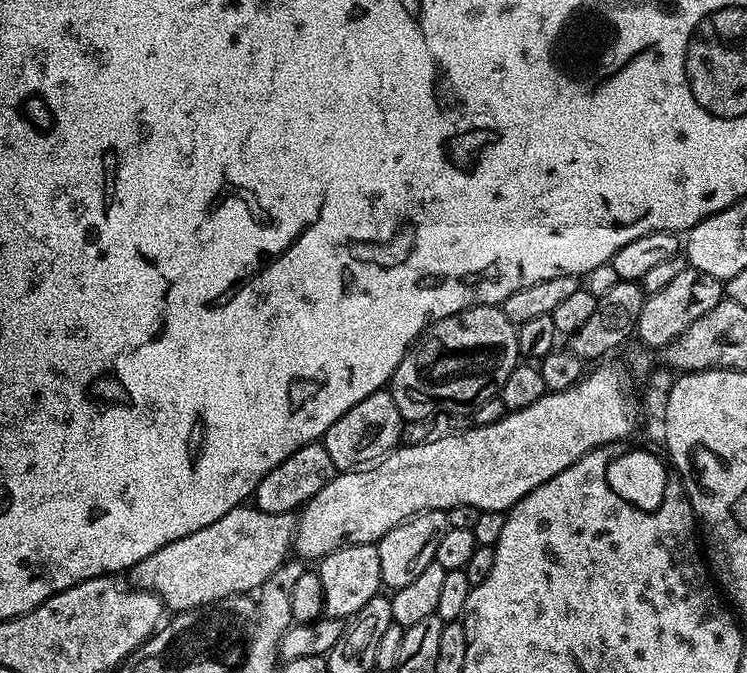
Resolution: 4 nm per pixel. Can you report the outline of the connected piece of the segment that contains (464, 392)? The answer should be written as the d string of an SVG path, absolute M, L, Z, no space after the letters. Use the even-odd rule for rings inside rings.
M495 304L467 308L450 318L429 324L421 332L420 339L409 348L402 362L398 362L390 381L394 406L398 406L401 417L404 420L421 420L443 412L472 414L480 404L499 397L502 382L510 378L510 370L514 370L521 359L516 330L517 325L506 318L503 307Z

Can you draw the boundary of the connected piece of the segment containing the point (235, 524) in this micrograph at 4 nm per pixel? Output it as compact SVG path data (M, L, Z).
M255 506L235 508L222 514L218 522L210 522L210 526L202 526L202 530L194 530L194 534L186 534L142 558L130 570L131 583L153 592L173 613L200 608L227 596L255 593L289 559L296 522L291 512L266 514Z

